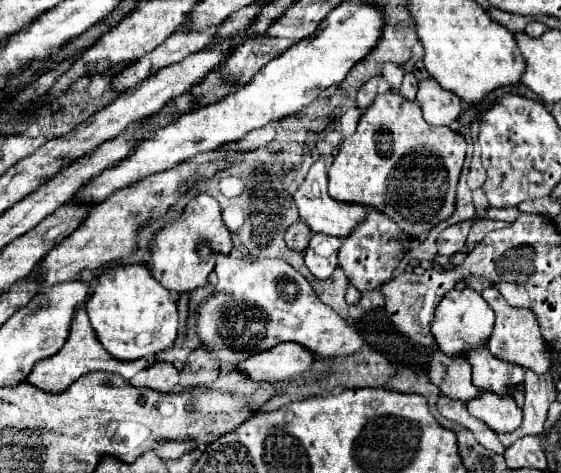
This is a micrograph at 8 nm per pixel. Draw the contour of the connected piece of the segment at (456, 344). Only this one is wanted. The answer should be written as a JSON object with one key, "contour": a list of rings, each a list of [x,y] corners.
{"contour":[[[453,288],[451,292],[447,292],[441,298],[439,306],[435,308],[431,332],[433,332],[439,348],[443,348],[445,352],[459,352],[461,356],[465,356],[465,352],[469,348],[487,342],[487,336],[491,336],[493,322],[495,322],[495,314],[491,312],[491,306],[483,300],[483,296],[479,292],[475,292],[471,288],[463,288],[463,290]]]}

